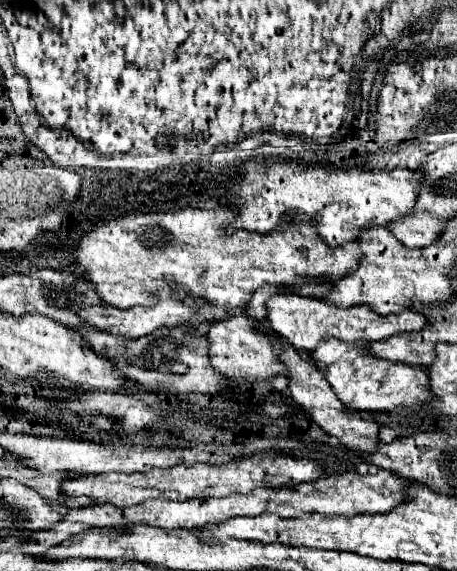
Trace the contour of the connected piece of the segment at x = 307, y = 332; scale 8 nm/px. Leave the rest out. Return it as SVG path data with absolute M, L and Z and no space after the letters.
M271 295L267 299L267 321L271 329L281 335L287 343L291 343L297 351L313 351L315 345L321 339L335 337L341 341L353 341L353 343L373 343L389 339L403 331L419 331L423 325L427 325L427 319L421 313L413 311L401 311L391 315L377 315L367 305L355 305L349 309L339 309L335 305L327 305L321 299L315 297L299 297L299 295Z

